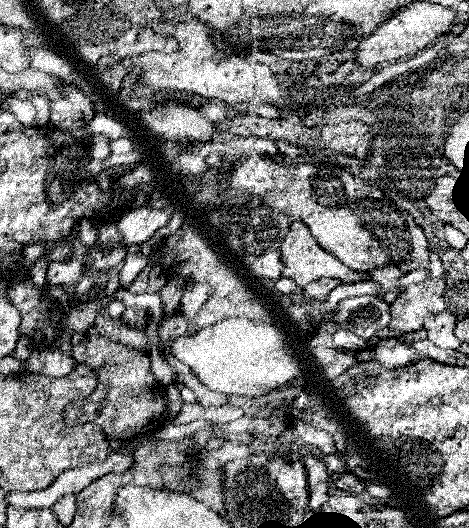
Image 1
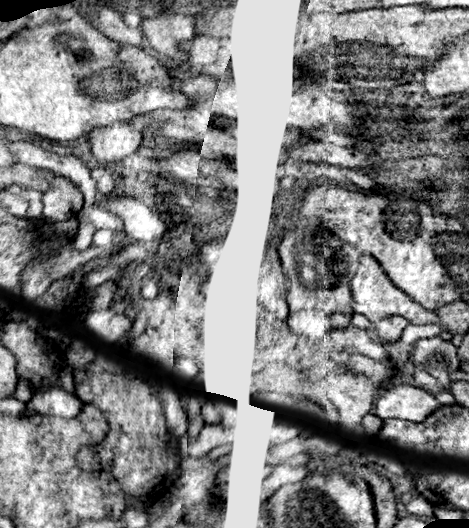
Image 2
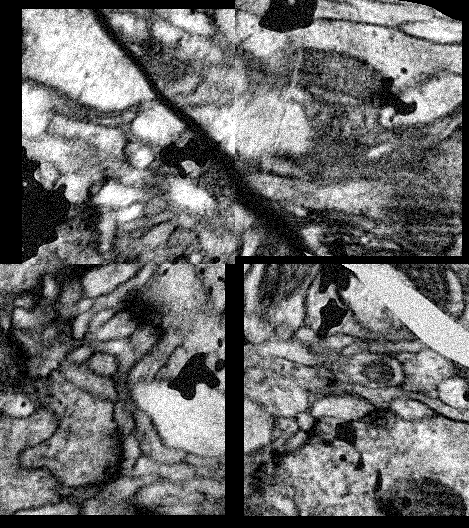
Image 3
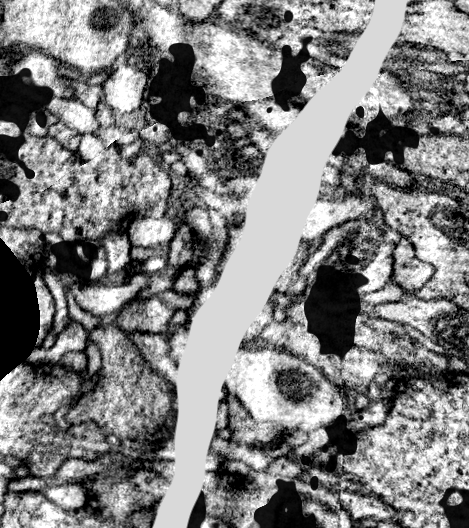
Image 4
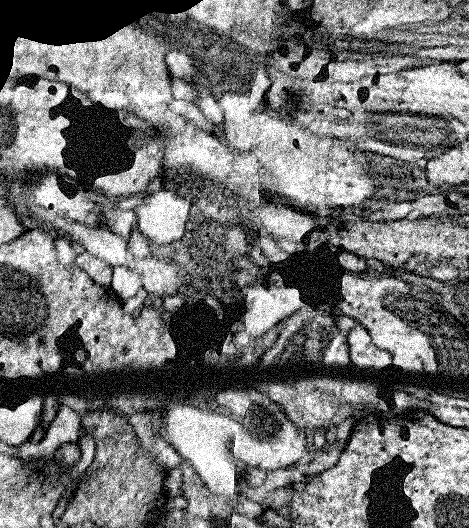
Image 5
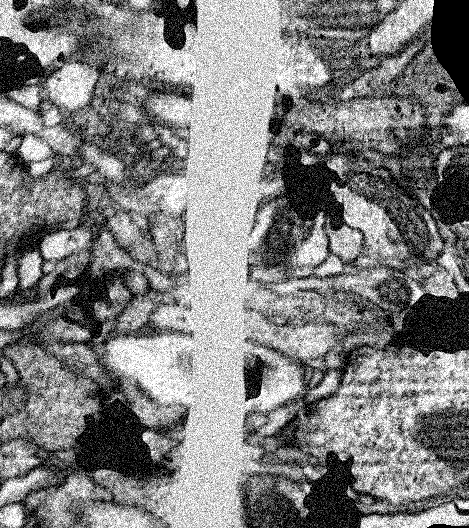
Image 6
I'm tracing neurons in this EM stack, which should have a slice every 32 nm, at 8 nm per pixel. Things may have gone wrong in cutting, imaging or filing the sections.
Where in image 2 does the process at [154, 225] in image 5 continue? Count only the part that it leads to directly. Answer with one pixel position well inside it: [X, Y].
[108, 143]

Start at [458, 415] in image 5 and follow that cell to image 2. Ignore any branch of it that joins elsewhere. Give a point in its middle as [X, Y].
[467, 396]

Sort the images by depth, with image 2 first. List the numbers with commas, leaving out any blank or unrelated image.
2, 1, 3, 6, 4, 5

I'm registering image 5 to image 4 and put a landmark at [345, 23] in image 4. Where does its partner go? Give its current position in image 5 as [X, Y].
[373, 103]

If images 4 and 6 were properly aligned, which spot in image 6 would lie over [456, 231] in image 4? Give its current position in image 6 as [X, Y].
[369, 192]

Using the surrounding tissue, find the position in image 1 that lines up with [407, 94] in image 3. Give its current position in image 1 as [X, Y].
[385, 31]

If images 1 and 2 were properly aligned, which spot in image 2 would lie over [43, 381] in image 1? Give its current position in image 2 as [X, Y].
[53, 422]

